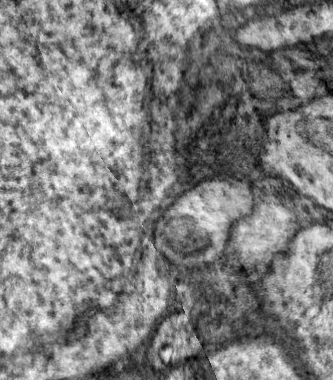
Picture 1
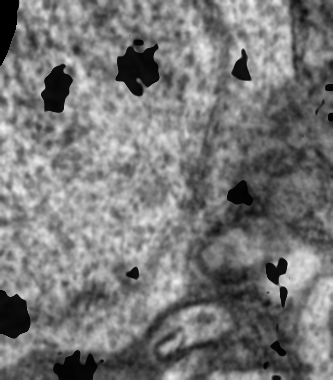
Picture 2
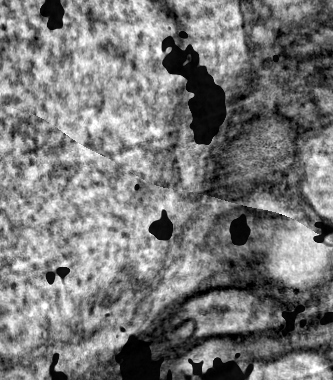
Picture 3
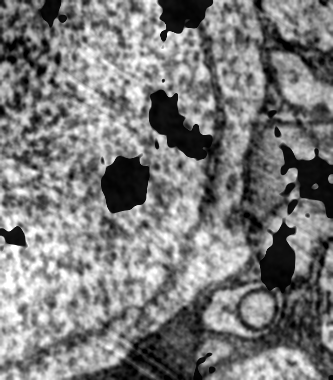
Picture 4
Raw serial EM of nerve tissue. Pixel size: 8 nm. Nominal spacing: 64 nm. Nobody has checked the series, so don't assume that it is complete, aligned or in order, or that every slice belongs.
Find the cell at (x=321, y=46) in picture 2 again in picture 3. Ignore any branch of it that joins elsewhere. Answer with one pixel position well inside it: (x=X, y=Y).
(x=262, y=36)

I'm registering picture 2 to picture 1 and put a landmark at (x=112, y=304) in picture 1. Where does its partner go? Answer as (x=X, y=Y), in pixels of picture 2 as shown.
(x=114, y=293)

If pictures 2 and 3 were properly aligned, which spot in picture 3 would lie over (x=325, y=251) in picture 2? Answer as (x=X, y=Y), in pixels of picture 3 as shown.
(x=296, y=208)

